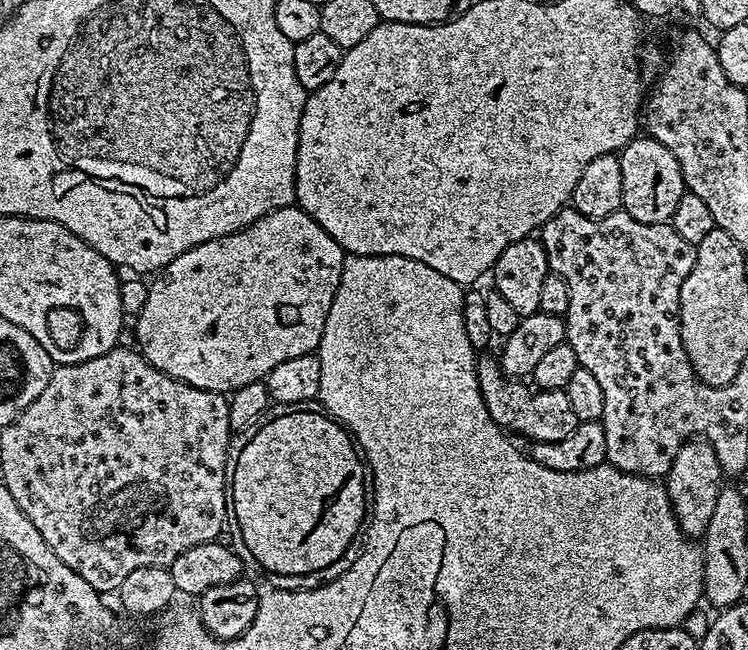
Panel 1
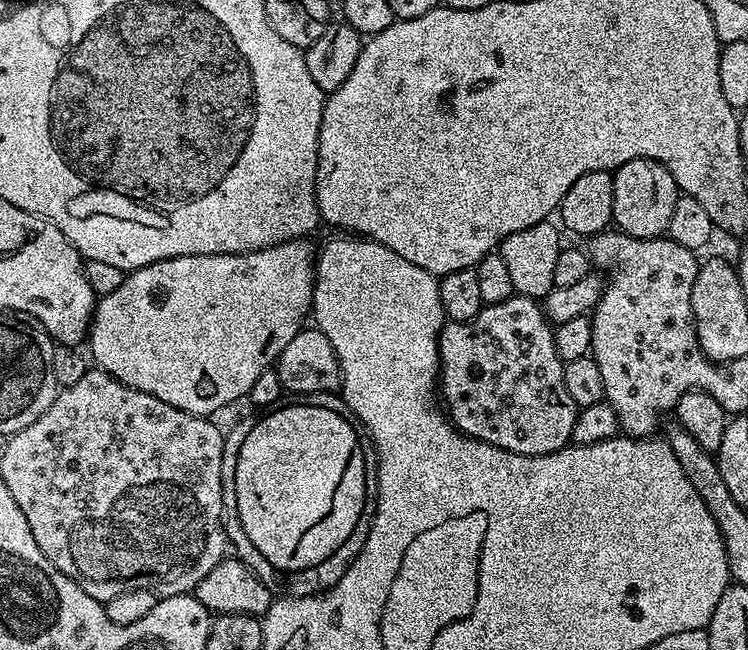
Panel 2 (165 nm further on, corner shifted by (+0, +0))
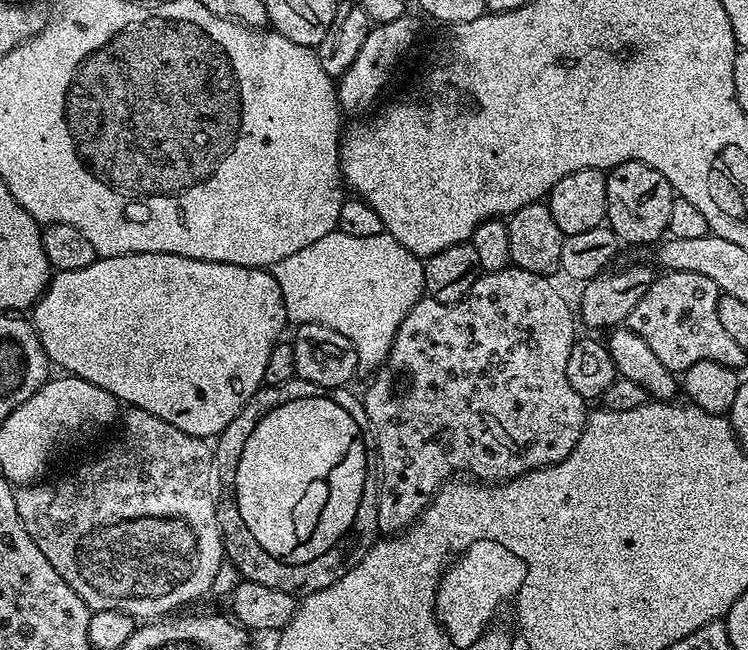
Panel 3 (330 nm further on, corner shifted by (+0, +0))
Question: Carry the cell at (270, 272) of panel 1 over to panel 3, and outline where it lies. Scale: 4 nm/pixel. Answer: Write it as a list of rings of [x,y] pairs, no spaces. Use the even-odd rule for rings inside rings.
[[[131,252],[125,256],[102,256],[90,266],[82,266],[80,270],[56,272],[48,281],[47,288],[40,299],[30,309],[30,323],[36,329],[42,342],[44,352],[49,361],[56,364],[57,369],[65,373],[86,378],[86,382],[94,382],[94,386],[102,386],[110,394],[114,394],[121,405],[141,408],[162,422],[170,422],[170,426],[178,426],[191,436],[216,438],[234,422],[234,418],[248,405],[248,399],[255,392],[261,391],[266,374],[266,361],[270,359],[270,350],[281,343],[284,324],[289,323],[286,306],[282,302],[282,290],[278,290],[278,282],[271,271],[262,268],[247,268],[222,262],[206,262],[194,258],[182,258],[174,254],[161,252]]]

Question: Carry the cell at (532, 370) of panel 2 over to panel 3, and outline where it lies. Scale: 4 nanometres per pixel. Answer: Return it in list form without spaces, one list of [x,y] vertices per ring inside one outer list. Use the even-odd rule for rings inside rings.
[[[509,266],[502,270],[494,270],[493,272],[484,272],[480,274],[469,292],[464,298],[453,304],[447,304],[446,302],[434,301],[431,298],[422,298],[420,301],[412,307],[406,314],[406,318],[402,318],[402,322],[398,326],[398,334],[392,339],[392,349],[388,355],[386,364],[387,367],[392,368],[404,368],[404,372],[408,375],[408,389],[405,390],[401,396],[388,396],[388,376],[384,373],[384,370],[377,371],[376,376],[372,380],[372,385],[369,386],[365,392],[362,392],[362,399],[364,401],[364,409],[366,410],[366,418],[368,419],[368,425],[372,428],[372,440],[376,443],[376,459],[378,461],[378,491],[376,493],[376,505],[378,506],[378,529],[384,534],[399,534],[415,524],[417,518],[424,513],[424,508],[432,501],[433,496],[444,487],[445,483],[453,479],[452,476],[455,472],[469,472],[469,477],[475,478],[480,482],[503,482],[505,480],[513,480],[516,476],[521,476],[527,472],[533,472],[535,468],[549,468],[551,464],[557,464],[562,462],[570,454],[570,450],[574,450],[574,446],[578,446],[578,438],[582,438],[582,430],[584,429],[584,422],[588,419],[589,409],[586,407],[586,402],[578,394],[578,390],[574,390],[574,386],[570,386],[570,378],[566,378],[566,358],[570,358],[570,350],[572,345],[576,343],[578,339],[578,320],[574,315],[574,308],[568,305],[568,300],[559,292],[558,289],[552,285],[553,281],[547,276],[542,274],[530,274],[530,270],[522,270],[515,266]]]

